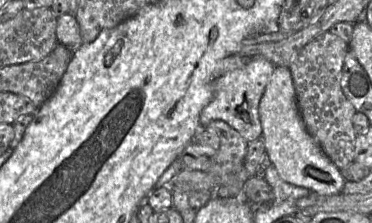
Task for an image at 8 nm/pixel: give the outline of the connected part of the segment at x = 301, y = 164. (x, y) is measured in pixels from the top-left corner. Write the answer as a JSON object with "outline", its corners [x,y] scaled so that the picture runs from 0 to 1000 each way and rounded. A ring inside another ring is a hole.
{"outline":[[[739,296],[696,471],[704,623],[755,798],[860,874],[911,874],[930,821],[914,758],[825,587],[798,475],[796,404],[774,300]]]}

